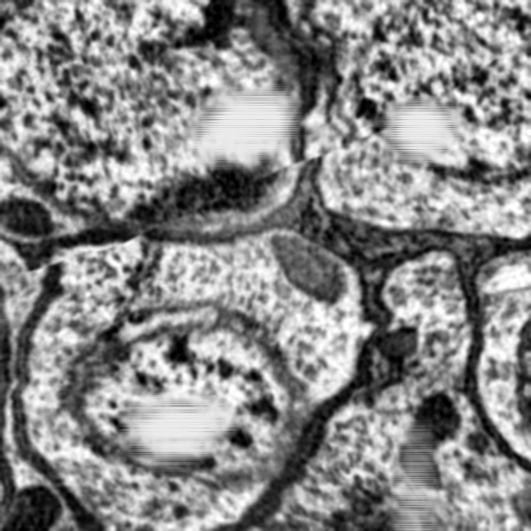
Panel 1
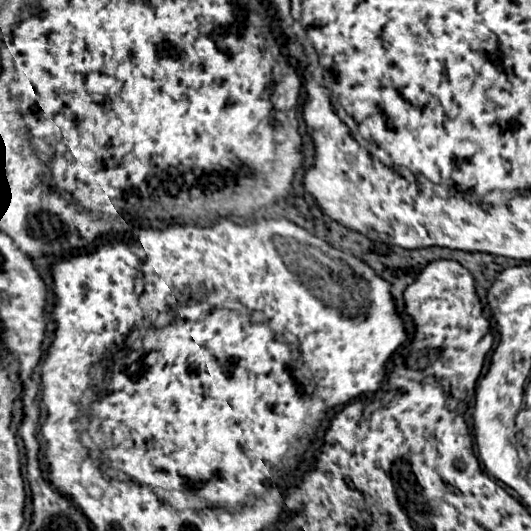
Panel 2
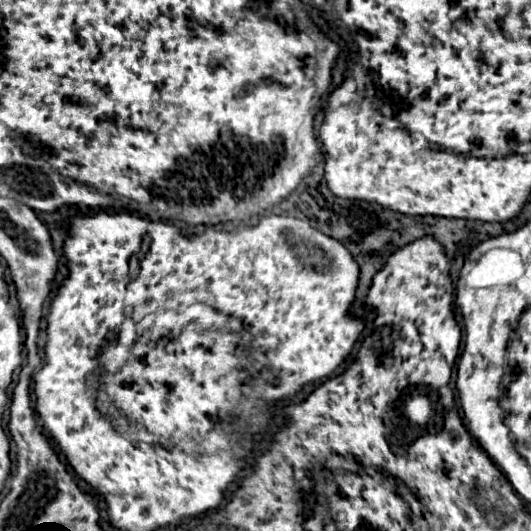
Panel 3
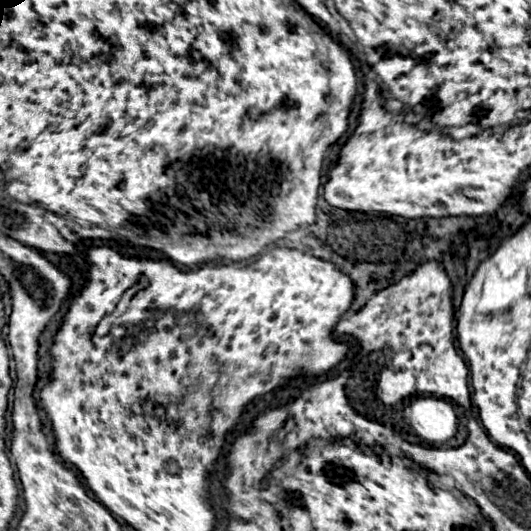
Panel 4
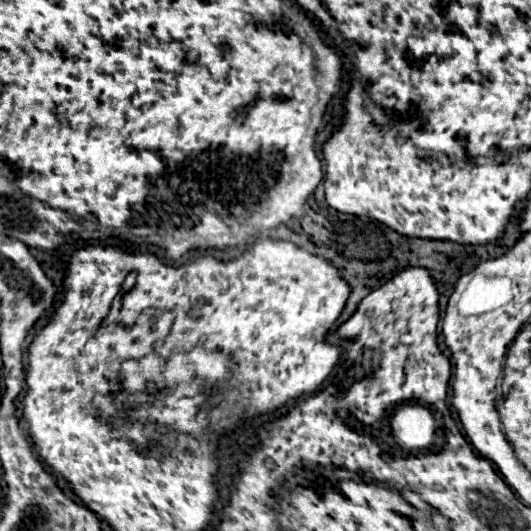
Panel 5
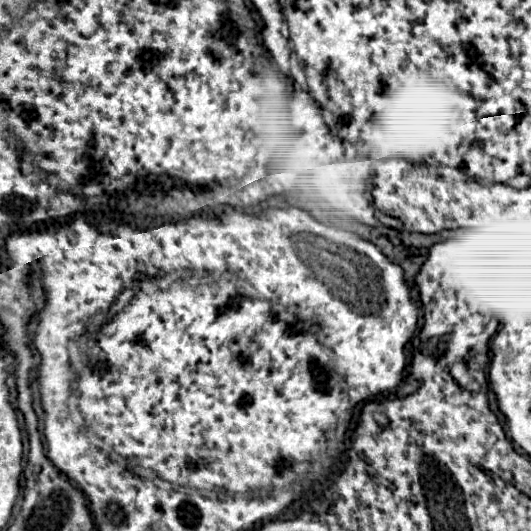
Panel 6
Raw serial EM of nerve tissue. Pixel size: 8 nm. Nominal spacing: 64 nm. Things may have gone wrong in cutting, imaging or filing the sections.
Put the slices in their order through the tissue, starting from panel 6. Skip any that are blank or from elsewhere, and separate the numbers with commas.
6, 2, 1, 3, 5, 4

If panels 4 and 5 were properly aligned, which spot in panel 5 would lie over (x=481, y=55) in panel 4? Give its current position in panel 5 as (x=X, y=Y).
(x=471, y=67)

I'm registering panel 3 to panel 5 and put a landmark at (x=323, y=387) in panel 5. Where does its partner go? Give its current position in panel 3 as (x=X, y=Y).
(x=327, y=369)

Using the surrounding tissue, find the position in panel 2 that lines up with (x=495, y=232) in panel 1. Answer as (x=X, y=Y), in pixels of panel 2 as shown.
(x=492, y=251)

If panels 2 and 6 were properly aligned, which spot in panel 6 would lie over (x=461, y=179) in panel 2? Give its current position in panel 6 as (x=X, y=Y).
(x=475, y=160)

